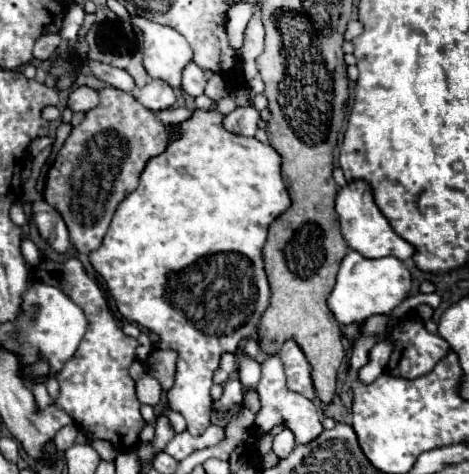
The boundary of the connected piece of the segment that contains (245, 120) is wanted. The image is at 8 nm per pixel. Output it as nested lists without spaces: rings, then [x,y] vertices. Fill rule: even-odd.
[[[246,105],[246,107],[236,107],[232,113],[228,113],[224,117],[224,125],[232,133],[254,137],[258,129],[258,119],[260,119],[260,111],[254,105]]]

